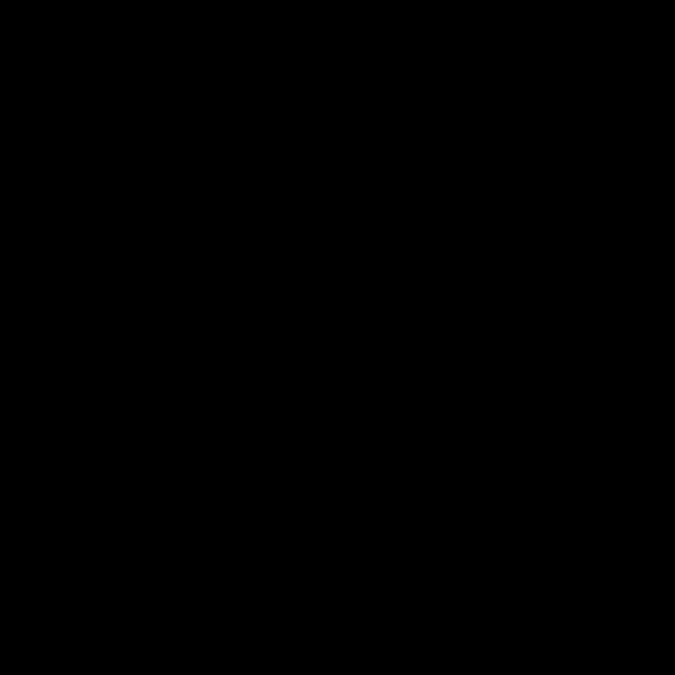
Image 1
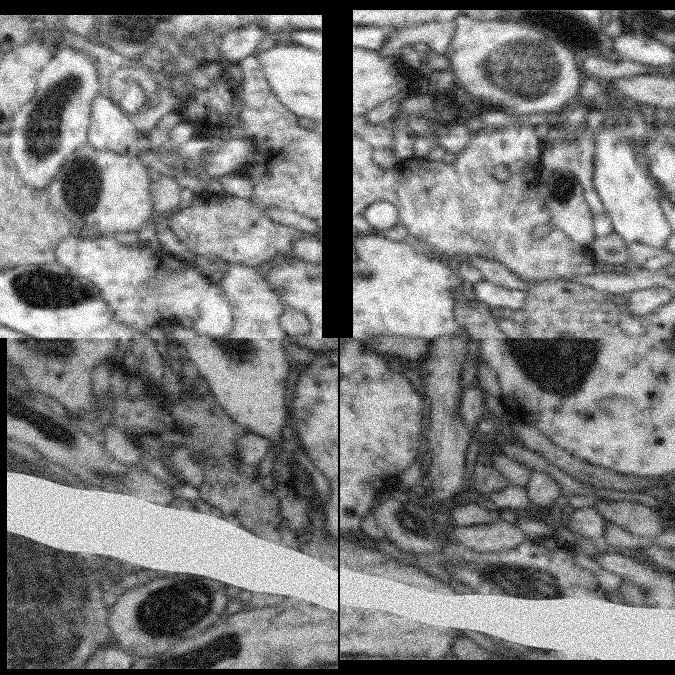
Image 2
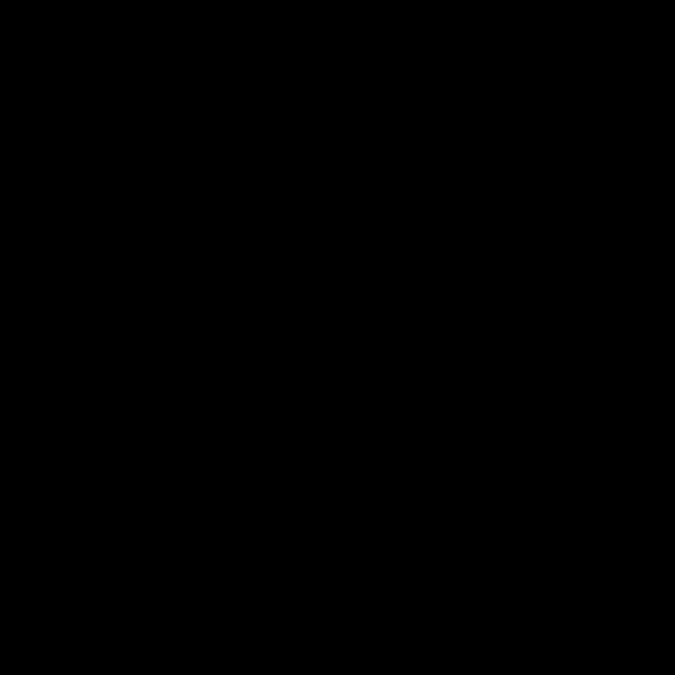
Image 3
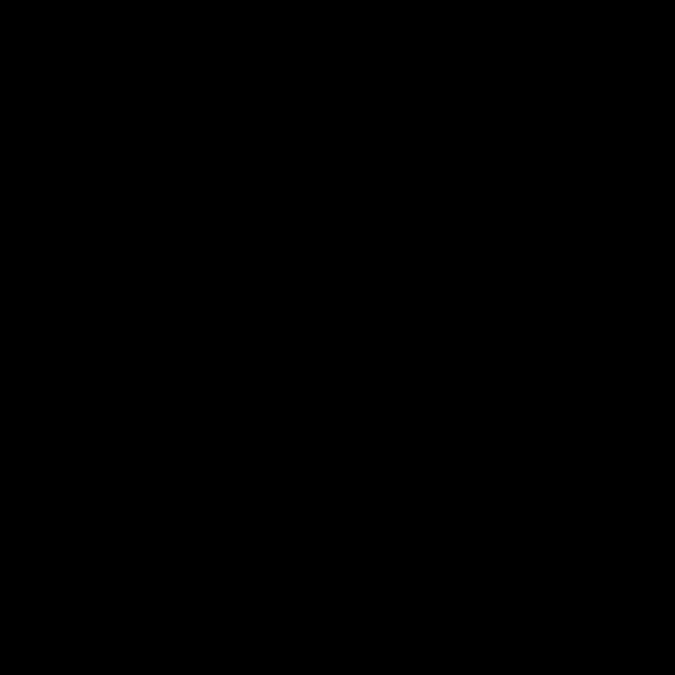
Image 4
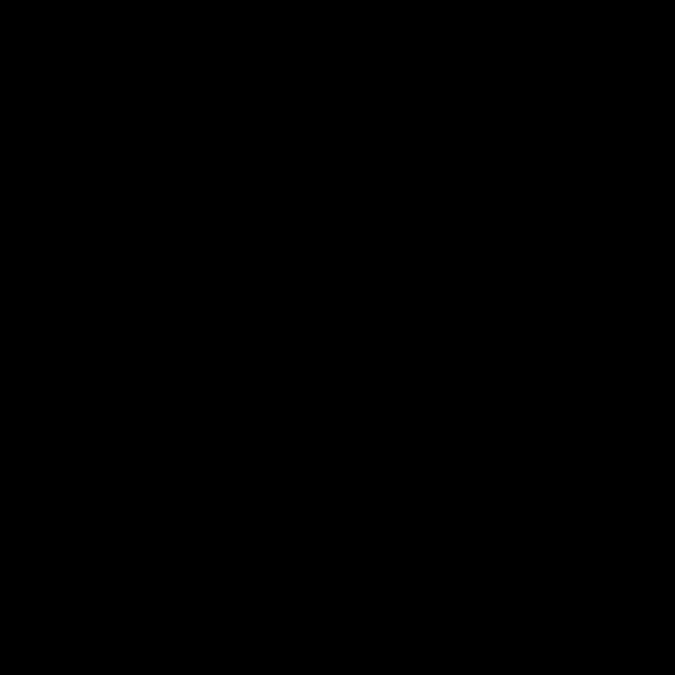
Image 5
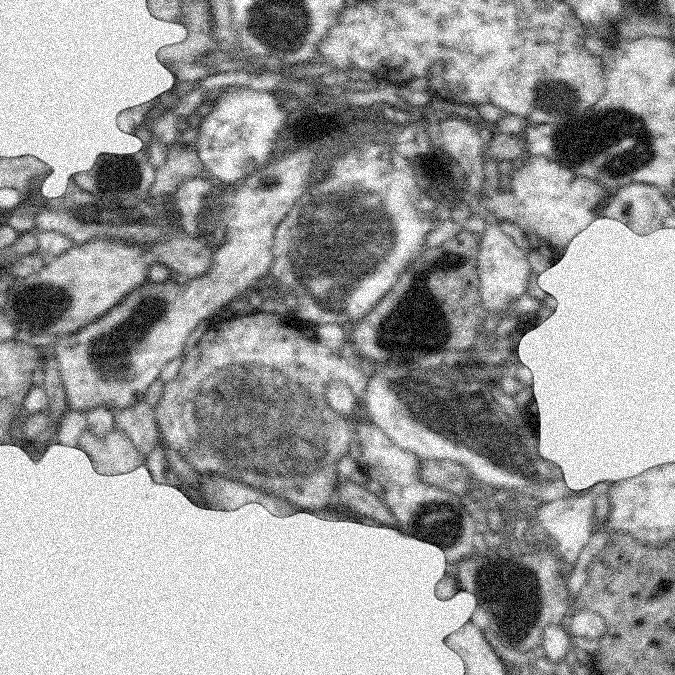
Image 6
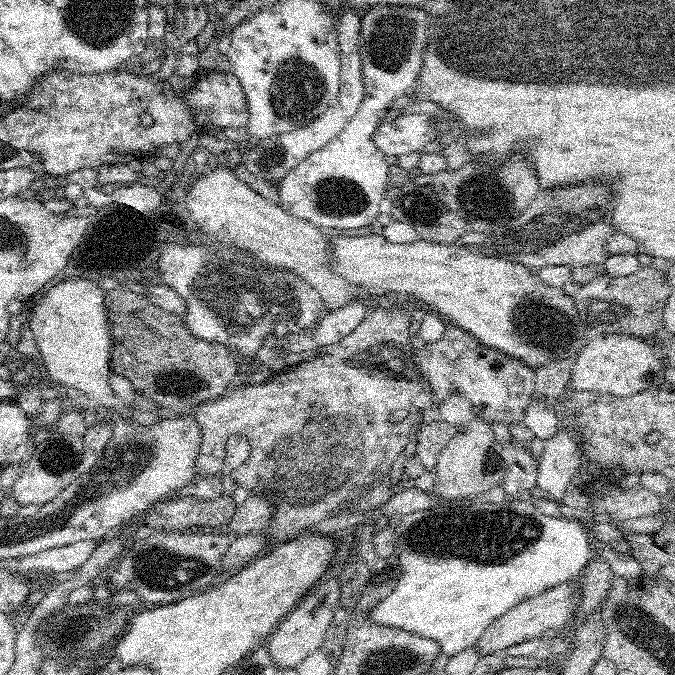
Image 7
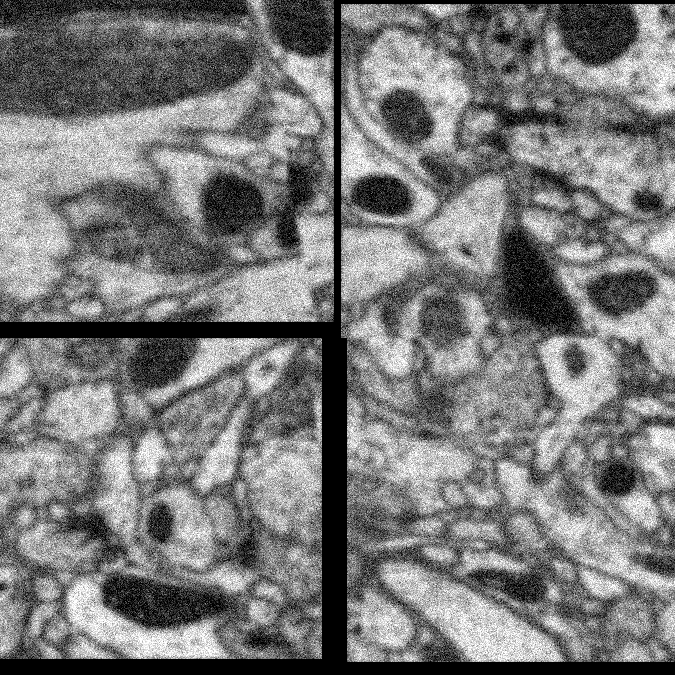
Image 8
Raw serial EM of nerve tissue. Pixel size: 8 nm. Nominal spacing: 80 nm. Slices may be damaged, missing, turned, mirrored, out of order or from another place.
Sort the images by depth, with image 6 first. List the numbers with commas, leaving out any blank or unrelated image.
6, 7, 8, 2

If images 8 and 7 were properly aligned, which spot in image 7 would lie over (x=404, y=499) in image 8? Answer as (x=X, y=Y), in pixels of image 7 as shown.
(x=287, y=459)

